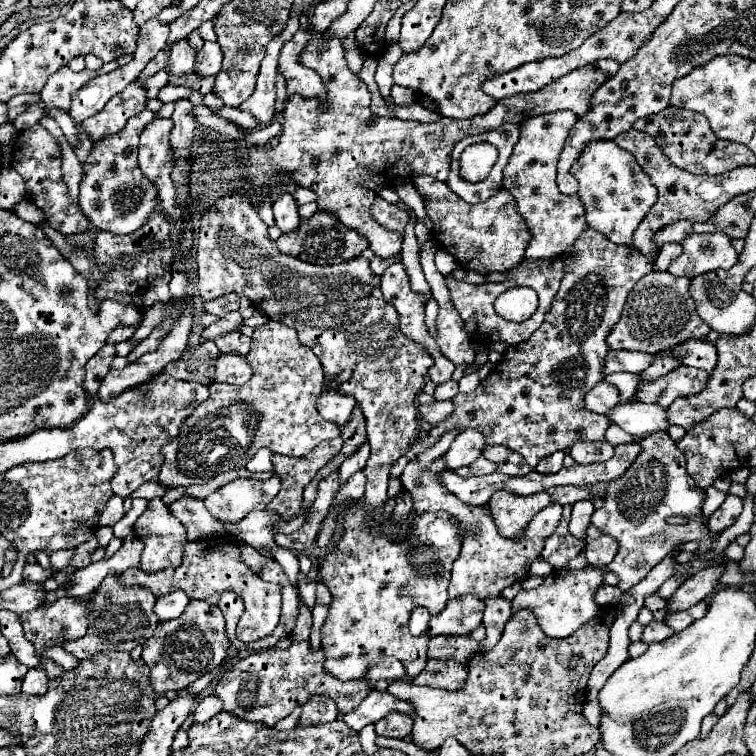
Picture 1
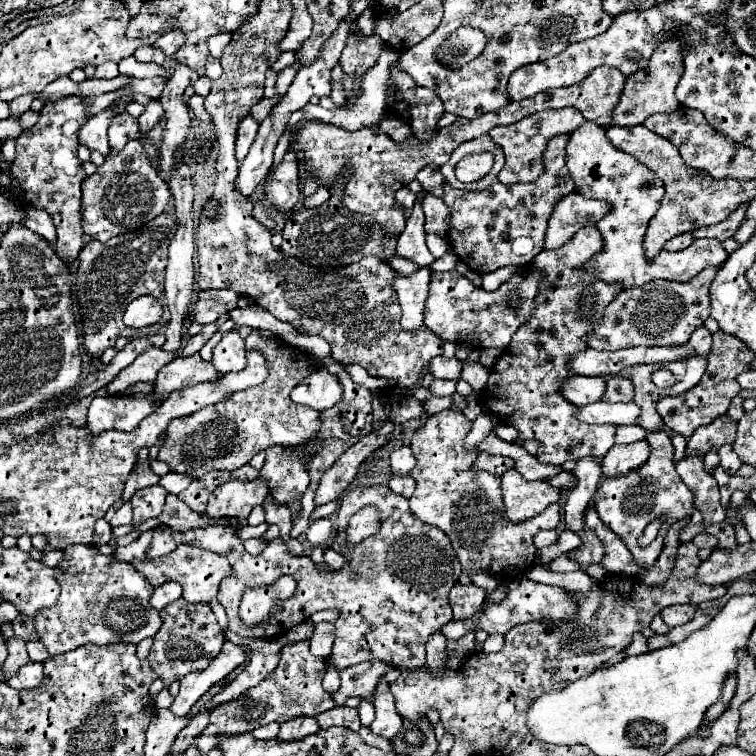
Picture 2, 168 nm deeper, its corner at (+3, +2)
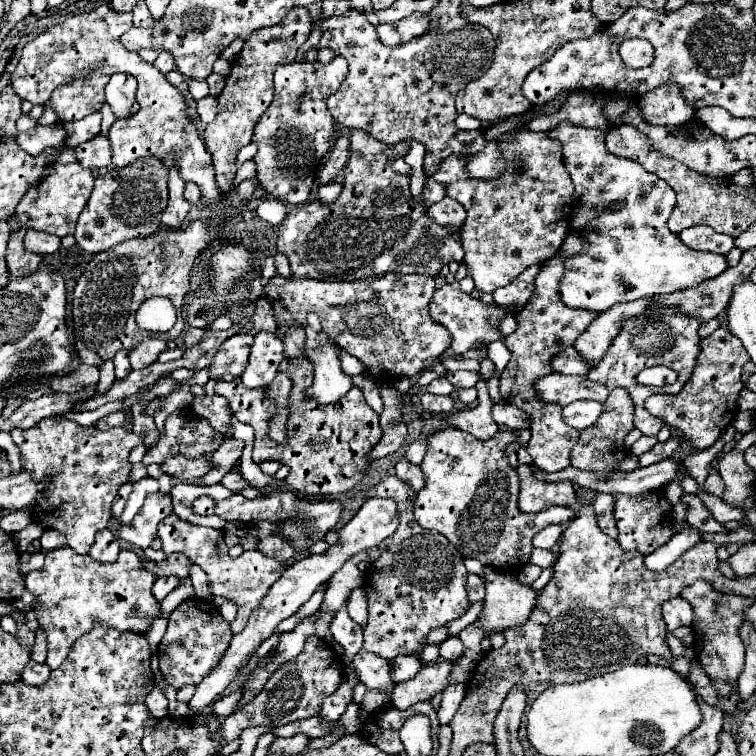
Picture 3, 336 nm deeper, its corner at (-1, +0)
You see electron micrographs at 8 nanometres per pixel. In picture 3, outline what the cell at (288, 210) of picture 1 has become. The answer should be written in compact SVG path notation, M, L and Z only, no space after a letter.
M336 56L330 64L288 64L276 70L274 74L274 100L268 106L268 110L260 116L260 120L254 126L252 142L258 146L258 152L254 156L258 182L260 186L276 200L284 200L288 204L304 204L308 200L308 194L312 190L312 184L316 180L316 172L322 164L324 154L330 148L330 138L334 134L334 120L326 108L326 100L340 88L348 74L348 62L342 56Z

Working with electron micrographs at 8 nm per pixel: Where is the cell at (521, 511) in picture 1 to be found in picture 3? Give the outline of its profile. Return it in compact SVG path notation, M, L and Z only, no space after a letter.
M520 464L516 470L520 474L518 506L522 512L534 514L550 506L572 506L576 502L572 482L542 482L528 464Z

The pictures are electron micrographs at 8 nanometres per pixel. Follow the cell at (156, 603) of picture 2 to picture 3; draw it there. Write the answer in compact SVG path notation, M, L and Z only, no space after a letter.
M162 576L162 578L158 578L158 580L154 582L154 588L152 588L156 600L162 602L164 596L170 594L170 592L178 586L178 582L180 582L180 578L176 578L176 576Z

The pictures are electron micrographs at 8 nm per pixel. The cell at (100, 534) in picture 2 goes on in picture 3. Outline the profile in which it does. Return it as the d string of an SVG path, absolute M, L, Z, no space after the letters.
M104 528L96 534L96 540L88 554L98 562L114 562L118 558L118 552L120 552L120 546L118 546L116 534L112 530Z

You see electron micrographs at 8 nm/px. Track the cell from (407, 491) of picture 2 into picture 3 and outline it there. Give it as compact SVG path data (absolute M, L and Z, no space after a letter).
M406 458L398 460L398 464L396 464L396 476L400 476L402 480L408 480L408 484L412 484L414 490L422 490L424 482L426 482L420 466L408 462Z

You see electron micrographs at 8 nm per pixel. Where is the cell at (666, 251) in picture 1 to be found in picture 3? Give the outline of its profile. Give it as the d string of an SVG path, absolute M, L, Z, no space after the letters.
M692 226L692 228L686 228L684 232L680 232L680 240L686 246L694 248L694 250L716 252L716 254L728 254L732 250L732 246L734 246L734 240L730 236L716 234L708 226Z

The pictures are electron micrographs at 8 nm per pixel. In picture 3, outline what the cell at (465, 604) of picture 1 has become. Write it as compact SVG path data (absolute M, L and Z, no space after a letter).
M468 574L468 598L470 602L484 600L484 580L476 574Z

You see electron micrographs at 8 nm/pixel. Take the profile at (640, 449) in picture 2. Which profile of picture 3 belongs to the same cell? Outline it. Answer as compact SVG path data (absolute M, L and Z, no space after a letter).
M672 436L672 438L668 438L666 442L658 442L654 448L652 448L652 452L646 452L644 456L640 456L638 460L640 460L640 464L642 466L650 466L650 464L654 464L654 462L660 462L660 460L664 460L664 458L670 458L674 452L676 452L676 448L680 446L680 438L678 436Z

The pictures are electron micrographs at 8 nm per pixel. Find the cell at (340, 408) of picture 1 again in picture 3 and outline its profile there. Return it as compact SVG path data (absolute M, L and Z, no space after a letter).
M306 326L304 356L314 364L316 370L308 396L326 404L340 400L352 388L352 378L340 368L340 346L330 342L326 332L314 332L310 326Z

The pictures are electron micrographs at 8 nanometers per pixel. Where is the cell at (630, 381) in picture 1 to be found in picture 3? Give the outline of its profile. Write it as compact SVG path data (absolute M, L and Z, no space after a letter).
M614 388L610 392L608 400L604 402L604 410L602 410L600 418L596 420L596 424L582 430L580 440L570 450L572 466L580 468L580 470L590 470L600 478L612 476L616 472L616 464L628 456L628 454L620 454L620 452L628 452L624 446L624 438L630 434L632 428L634 428L634 404L624 388Z

